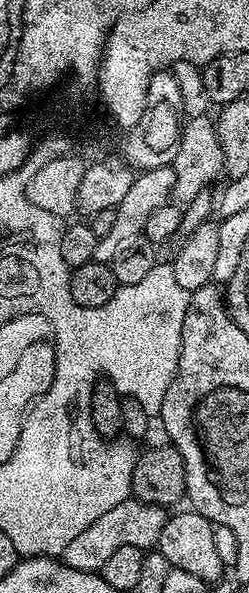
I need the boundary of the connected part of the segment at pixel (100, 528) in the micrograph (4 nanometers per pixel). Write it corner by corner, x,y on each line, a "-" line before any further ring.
132,496
126,498
117,508
109,508
105,516
100,516
98,520
93,520
81,536
76,536
69,548
65,548
61,555
61,560
69,568
74,570
85,570
88,572
97,572
105,560
109,560
110,554
117,552
117,548
126,546
136,546
144,552
152,549
158,543
161,536
161,528
165,528
168,511
161,506
154,506
148,502
141,502
138,498

